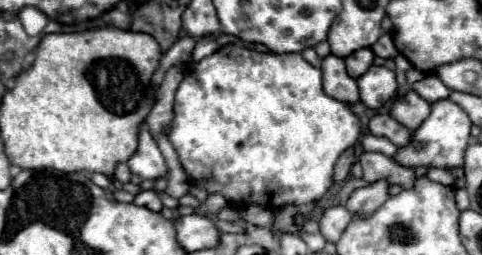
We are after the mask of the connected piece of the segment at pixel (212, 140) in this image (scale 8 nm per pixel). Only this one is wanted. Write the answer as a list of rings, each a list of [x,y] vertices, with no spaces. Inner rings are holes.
[[[224,46],[220,50],[216,50],[214,54],[202,58],[198,62],[198,66],[194,70],[190,70],[186,74],[186,78],[182,80],[182,84],[178,86],[178,102],[174,100],[174,122],[172,122],[172,132],[168,134],[168,140],[172,142],[174,150],[178,152],[180,156],[180,162],[188,174],[188,178],[208,190],[210,194],[222,194],[226,196],[226,200],[230,204],[260,204],[260,206],[266,206],[270,208],[272,206],[282,206],[282,204],[288,204],[288,202],[294,202],[294,204],[310,204],[314,200],[320,200],[328,188],[332,186],[332,170],[334,170],[334,164],[338,160],[338,156],[352,148],[360,136],[360,120],[352,114],[350,106],[344,104],[344,102],[338,102],[330,96],[324,94],[322,90],[322,72],[320,68],[314,68],[312,64],[308,64],[302,54],[262,54],[262,52],[254,52],[254,50],[248,50],[248,48],[240,48],[240,46]]]

